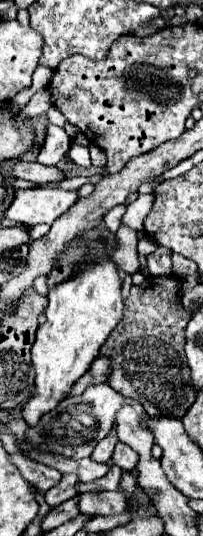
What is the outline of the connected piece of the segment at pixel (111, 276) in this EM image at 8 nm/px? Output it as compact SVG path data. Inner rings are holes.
M104 259L92 265L80 275L60 283L52 289L46 307L46 323L38 327L36 341L32 347L32 363L36 369L36 395L24 405L22 417L34 427L44 413L54 411L60 401L64 401L72 385L90 369L92 361L100 355L100 347L118 325L122 317L122 279L118 277L118 267L112 259Z

